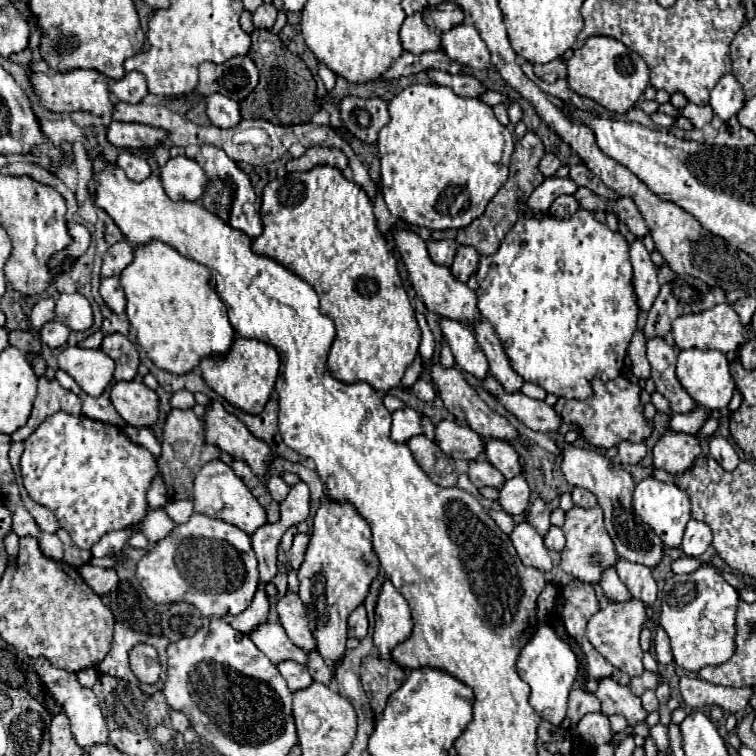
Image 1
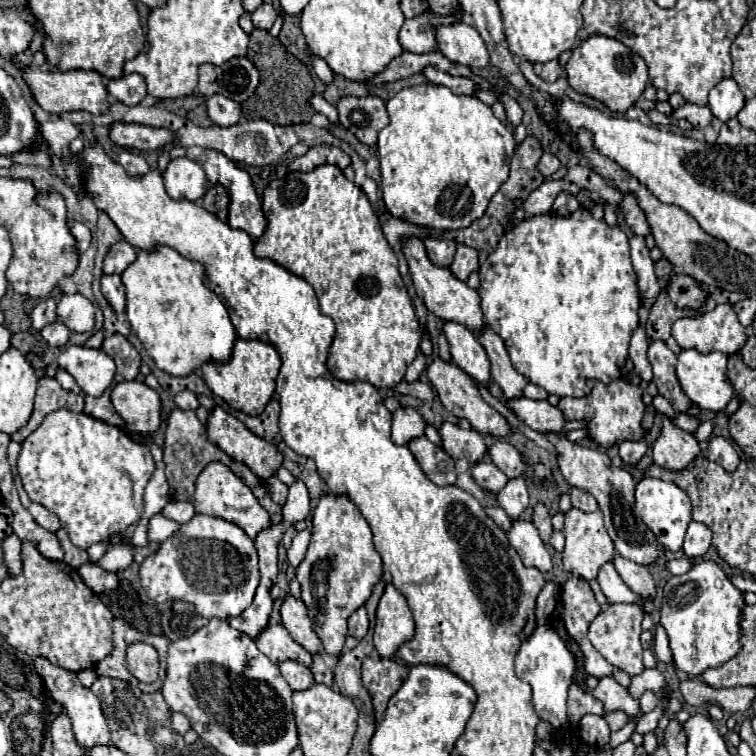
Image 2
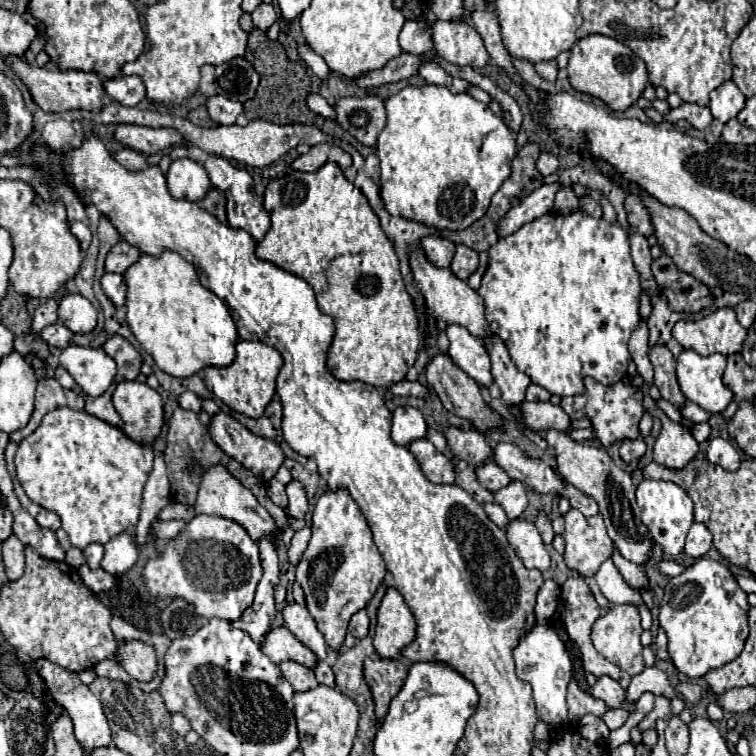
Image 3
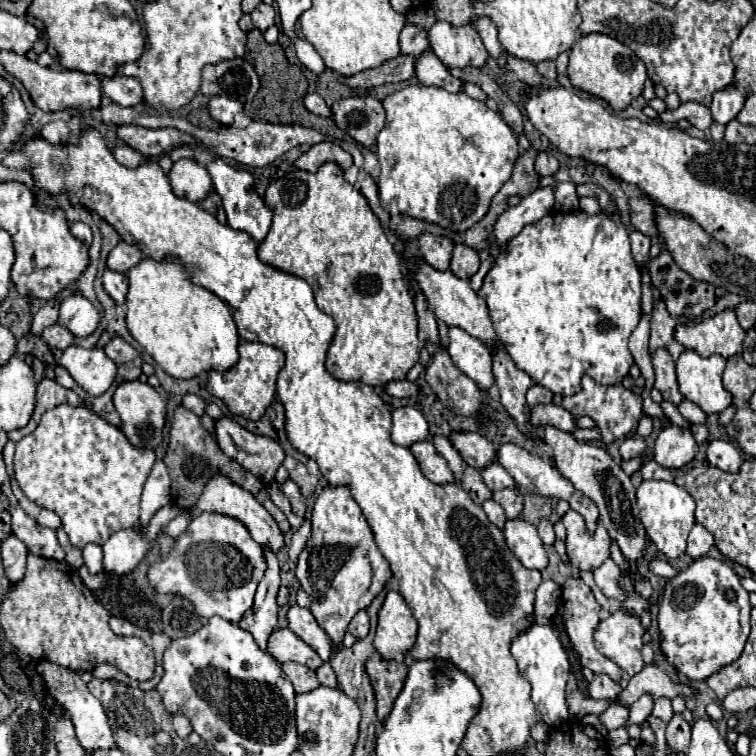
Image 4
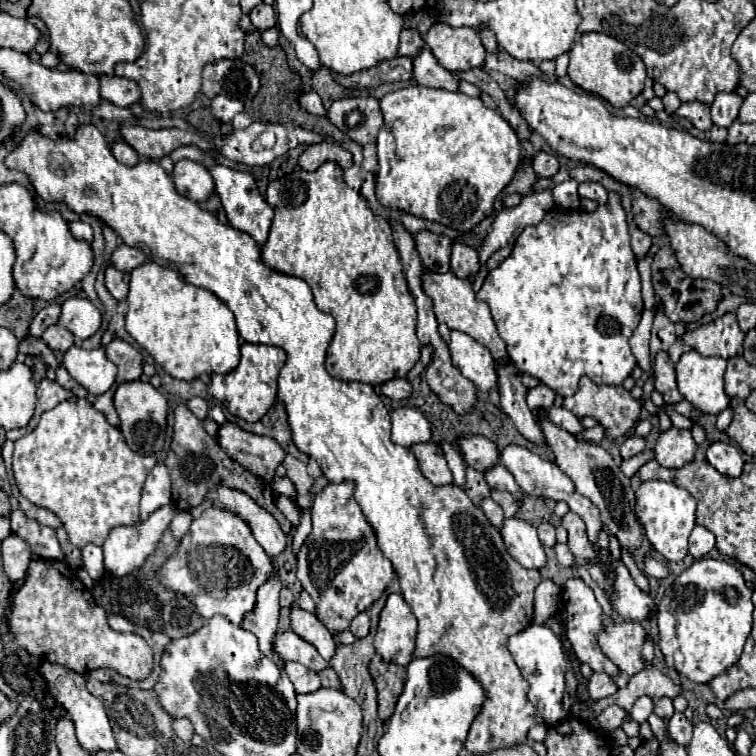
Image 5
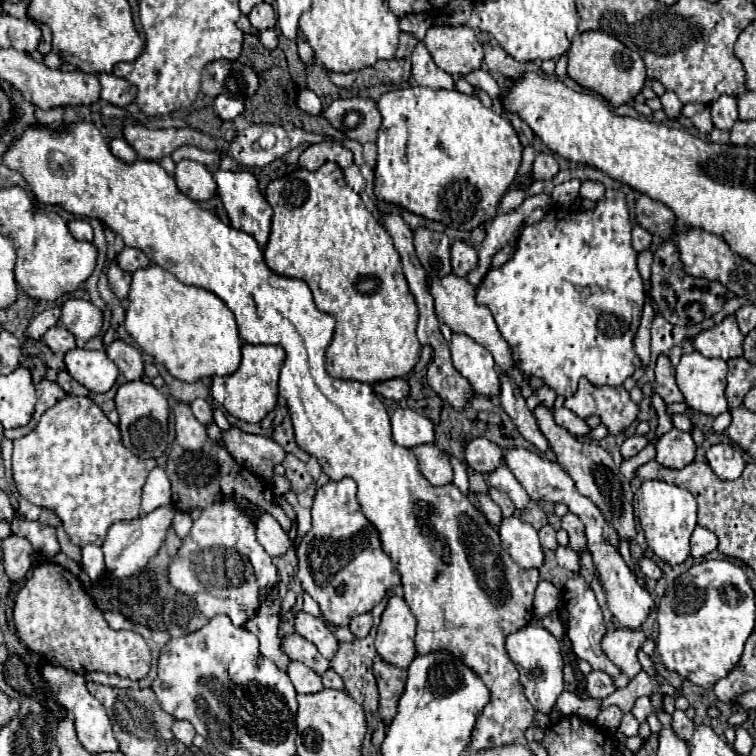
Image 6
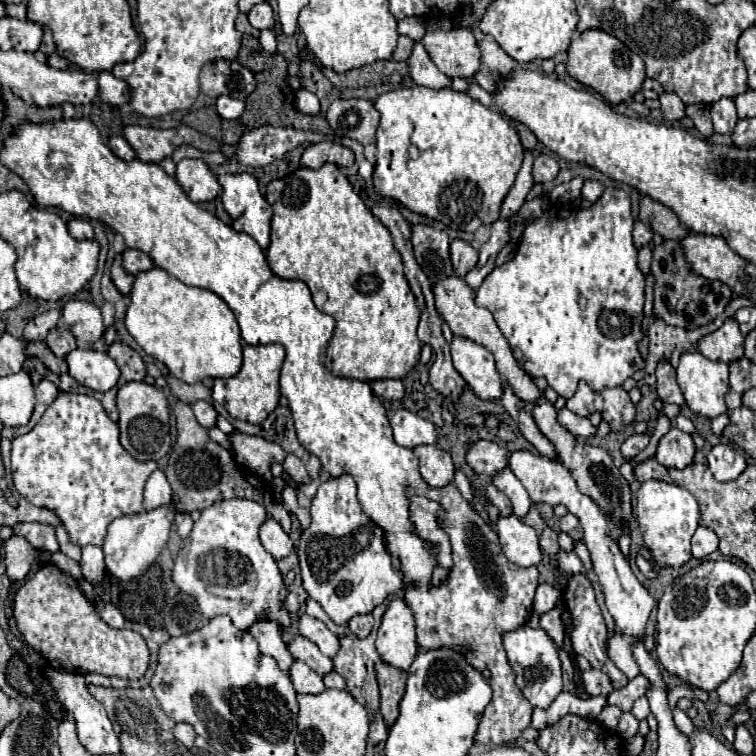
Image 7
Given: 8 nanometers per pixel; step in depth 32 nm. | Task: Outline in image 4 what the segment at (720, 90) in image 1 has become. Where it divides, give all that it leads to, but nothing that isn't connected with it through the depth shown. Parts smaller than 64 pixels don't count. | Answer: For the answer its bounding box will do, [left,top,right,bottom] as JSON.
[712,84,746,124]

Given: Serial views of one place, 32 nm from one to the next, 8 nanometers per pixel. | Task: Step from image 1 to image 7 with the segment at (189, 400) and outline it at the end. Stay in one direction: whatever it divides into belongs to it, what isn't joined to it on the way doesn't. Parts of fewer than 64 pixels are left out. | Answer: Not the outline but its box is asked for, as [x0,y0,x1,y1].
[192,400,216,428]

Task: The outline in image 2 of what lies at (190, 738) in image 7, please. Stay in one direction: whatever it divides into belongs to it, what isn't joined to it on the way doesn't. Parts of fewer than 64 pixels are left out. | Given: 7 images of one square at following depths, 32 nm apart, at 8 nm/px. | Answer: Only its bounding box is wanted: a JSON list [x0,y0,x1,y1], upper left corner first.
[172,712,190,734]

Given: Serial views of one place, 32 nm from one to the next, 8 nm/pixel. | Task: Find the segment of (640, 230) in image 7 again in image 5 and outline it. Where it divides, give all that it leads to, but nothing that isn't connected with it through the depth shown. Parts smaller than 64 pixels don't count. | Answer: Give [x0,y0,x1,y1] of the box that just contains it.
[630,228,652,260]

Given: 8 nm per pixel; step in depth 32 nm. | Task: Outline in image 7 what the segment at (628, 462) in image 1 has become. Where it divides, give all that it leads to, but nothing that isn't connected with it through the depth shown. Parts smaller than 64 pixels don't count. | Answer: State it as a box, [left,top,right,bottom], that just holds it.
[622,434,650,460]

